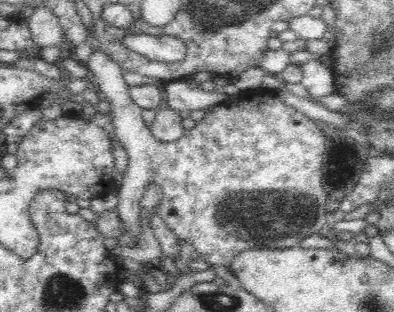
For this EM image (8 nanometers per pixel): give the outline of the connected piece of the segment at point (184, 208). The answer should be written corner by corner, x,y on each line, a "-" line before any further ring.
97,42
84,66
94,75
99,95
109,103
109,116
117,141
128,154
127,167
116,192
119,203
115,210
124,222
125,232
118,238
119,245
129,244
139,236
138,203
151,185
159,186
162,194
155,214
161,216
179,241
195,248
198,259
205,260
210,266
229,266
240,252
246,250
298,246
301,240
319,234
330,222
322,173
323,154
329,151
327,138
314,120
284,104
275,91
244,92
241,96
245,99
243,102
228,102
209,110
199,126
187,130
179,141
161,142
151,133
151,126
144,123
143,109
131,99
131,86
125,81
123,68

